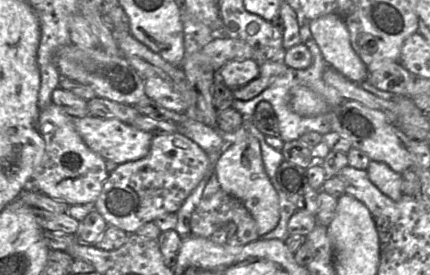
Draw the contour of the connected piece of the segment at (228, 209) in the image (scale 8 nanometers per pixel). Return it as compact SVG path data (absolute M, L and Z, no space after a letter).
M222 189L201 199L191 216L191 234L220 245L240 246L257 241L260 236L256 222L242 201Z

